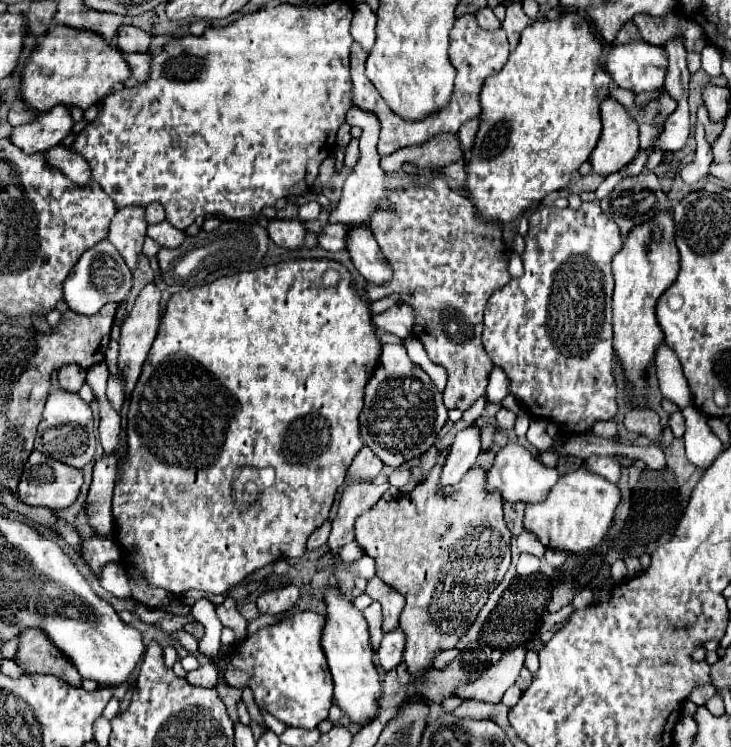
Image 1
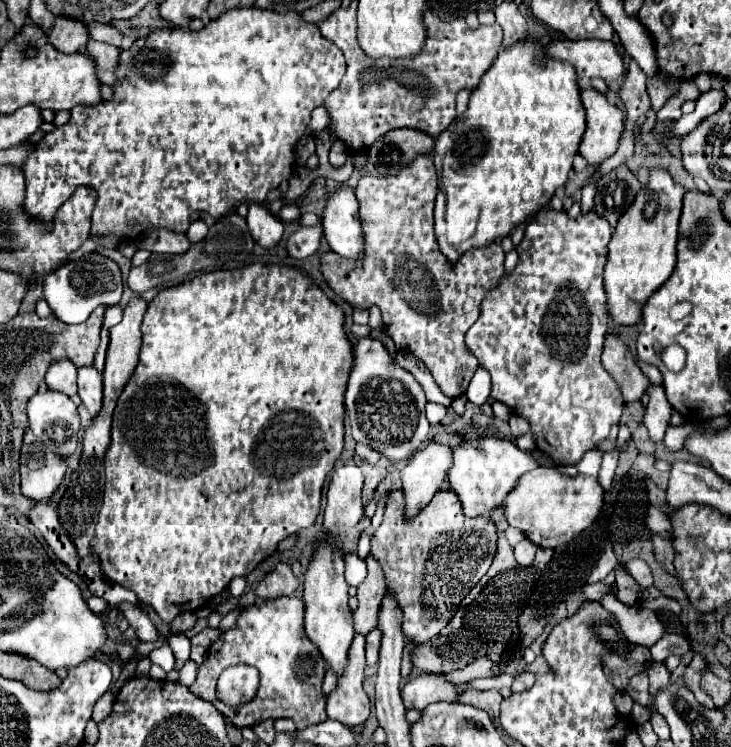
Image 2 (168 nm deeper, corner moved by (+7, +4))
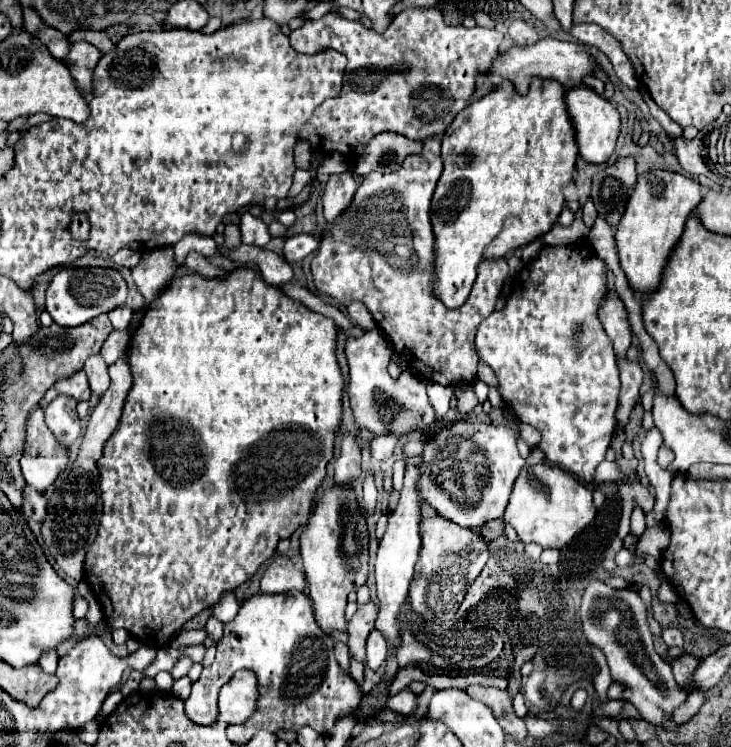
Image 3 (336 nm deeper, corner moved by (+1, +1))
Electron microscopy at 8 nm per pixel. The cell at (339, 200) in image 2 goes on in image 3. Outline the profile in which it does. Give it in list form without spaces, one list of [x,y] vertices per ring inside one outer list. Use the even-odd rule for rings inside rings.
[[[350,171],[344,173],[334,173],[328,177],[328,183],[324,187],[324,195],[322,195],[322,203],[324,203],[324,217],[332,223],[336,221],[338,215],[342,215],[342,211],[350,205],[352,195],[356,193],[358,183],[354,181]]]

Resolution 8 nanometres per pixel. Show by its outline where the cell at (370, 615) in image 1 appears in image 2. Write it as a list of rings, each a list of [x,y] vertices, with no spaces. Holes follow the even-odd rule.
[[[356,634],[348,652],[348,666],[342,678],[338,678],[338,688],[328,696],[326,704],[328,718],[338,720],[348,728],[364,724],[366,718],[370,716],[370,700],[362,690],[364,668],[366,668],[364,646],[366,638],[362,634]]]

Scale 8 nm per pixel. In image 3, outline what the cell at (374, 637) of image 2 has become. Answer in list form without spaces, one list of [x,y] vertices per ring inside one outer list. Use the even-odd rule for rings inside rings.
[[[374,629],[366,643],[366,665],[376,671],[386,661],[386,651],[388,647],[384,643],[384,635],[380,635],[380,631]]]

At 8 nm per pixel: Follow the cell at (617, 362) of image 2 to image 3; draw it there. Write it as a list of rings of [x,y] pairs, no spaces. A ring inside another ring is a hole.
[[[608,291],[604,303],[598,309],[598,317],[600,323],[604,325],[604,331],[608,333],[608,337],[614,343],[614,351],[620,359],[626,357],[626,351],[630,347],[630,339],[632,339],[632,331],[630,331],[630,323],[628,323],[628,313],[624,309],[624,303],[618,299],[616,293]]]

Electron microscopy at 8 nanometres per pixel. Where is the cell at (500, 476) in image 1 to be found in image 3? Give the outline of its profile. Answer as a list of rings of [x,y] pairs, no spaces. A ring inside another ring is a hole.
[[[458,421],[442,427],[424,443],[418,491],[422,501],[436,513],[460,527],[478,529],[490,519],[500,519],[512,485],[524,467],[524,459],[516,449],[516,433],[508,425],[484,425]]]

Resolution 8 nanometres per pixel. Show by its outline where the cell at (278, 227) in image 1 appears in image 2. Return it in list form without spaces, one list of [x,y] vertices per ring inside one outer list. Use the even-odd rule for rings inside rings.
[[[252,204],[246,216],[246,222],[250,226],[250,232],[254,240],[264,246],[264,248],[274,248],[284,232],[284,224],[280,218],[276,218],[266,206],[262,204]]]

